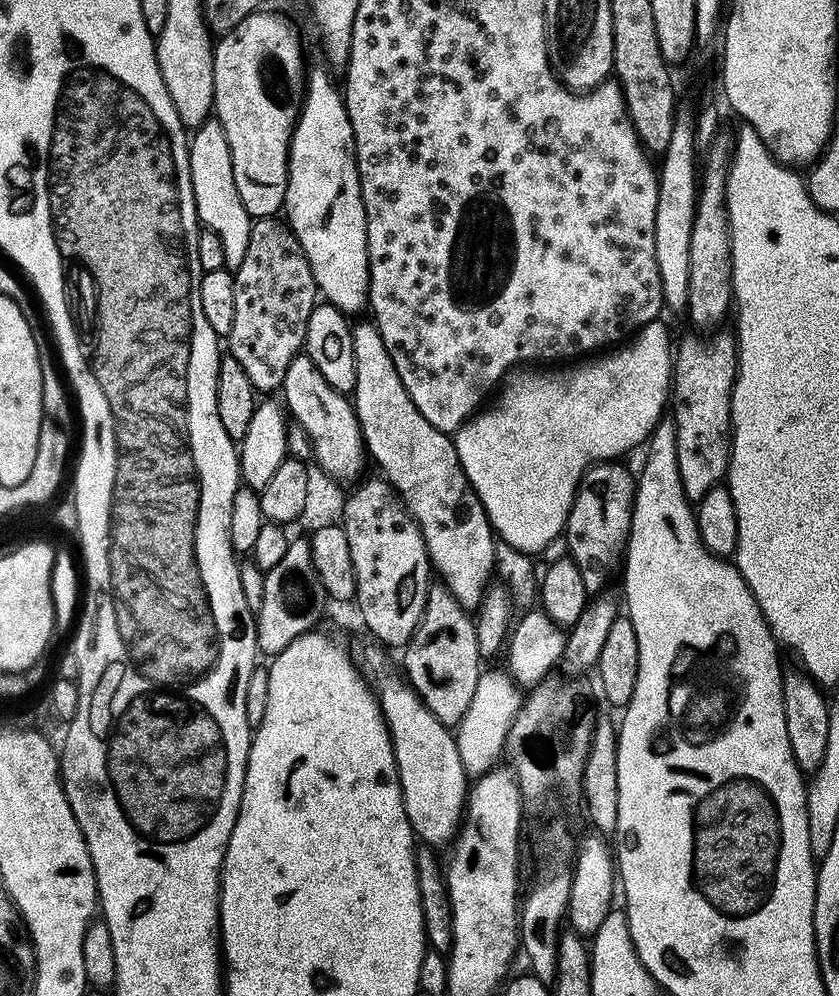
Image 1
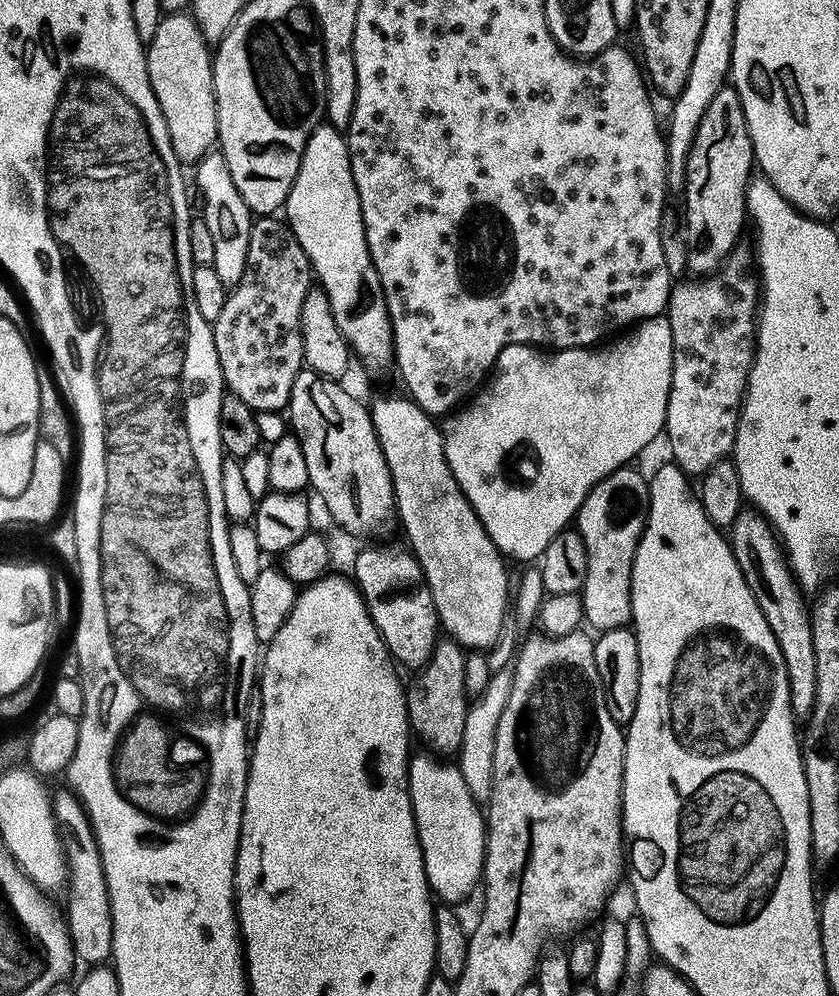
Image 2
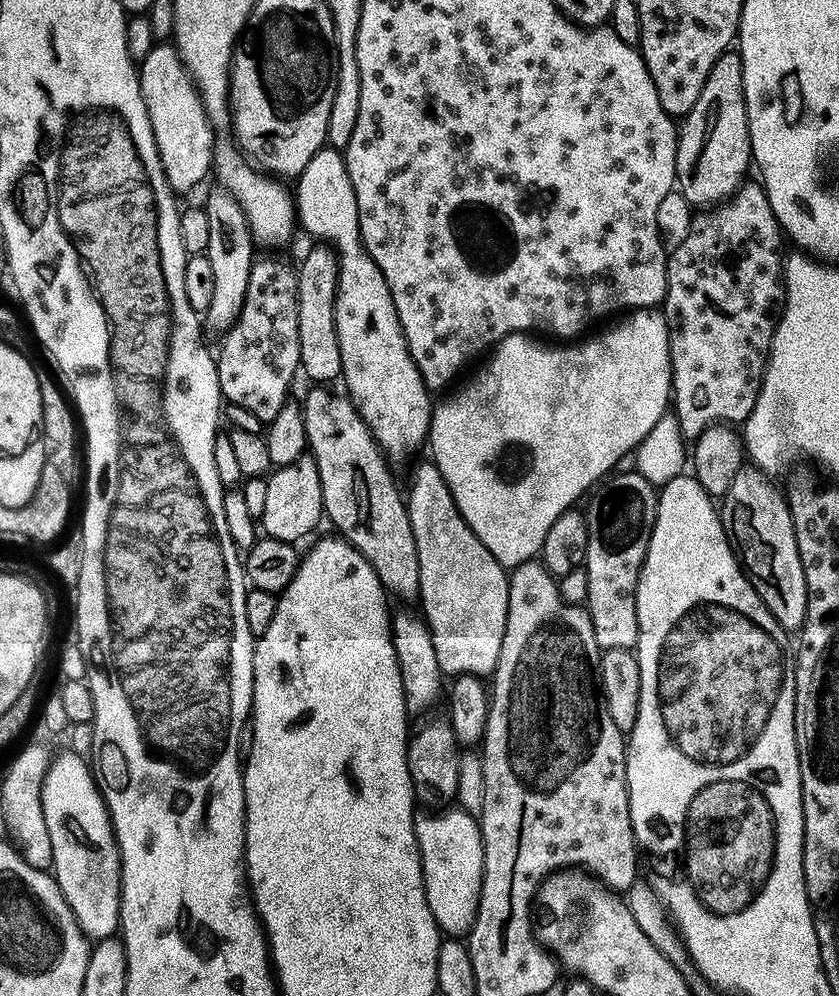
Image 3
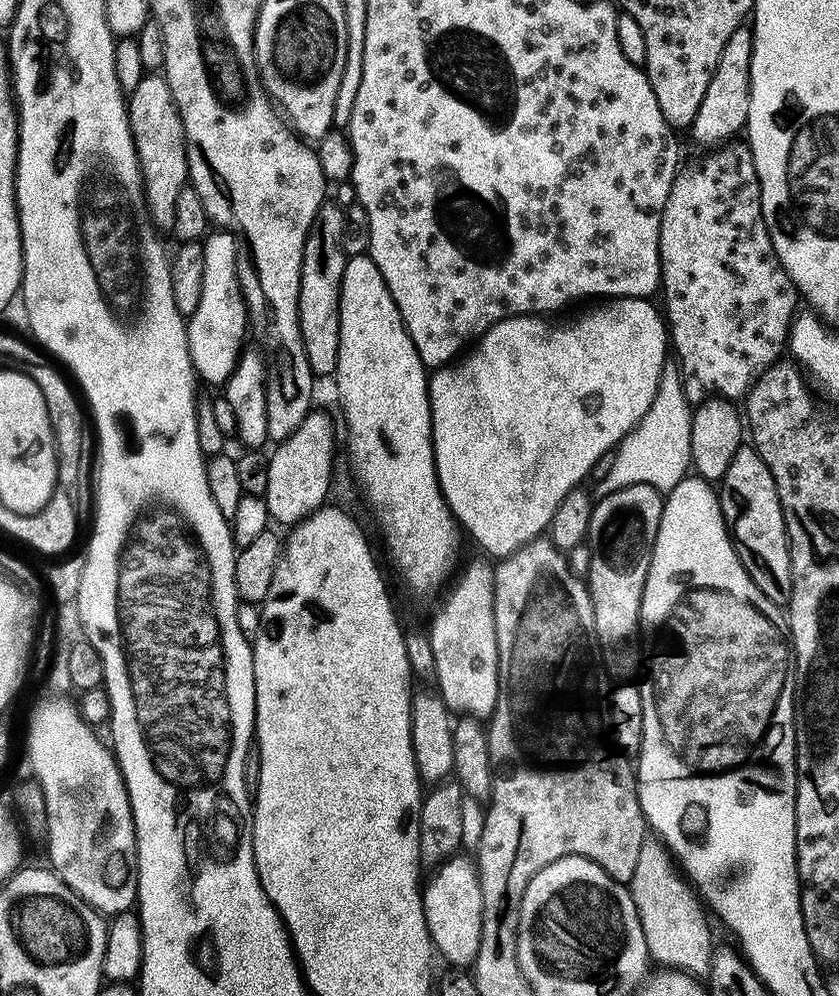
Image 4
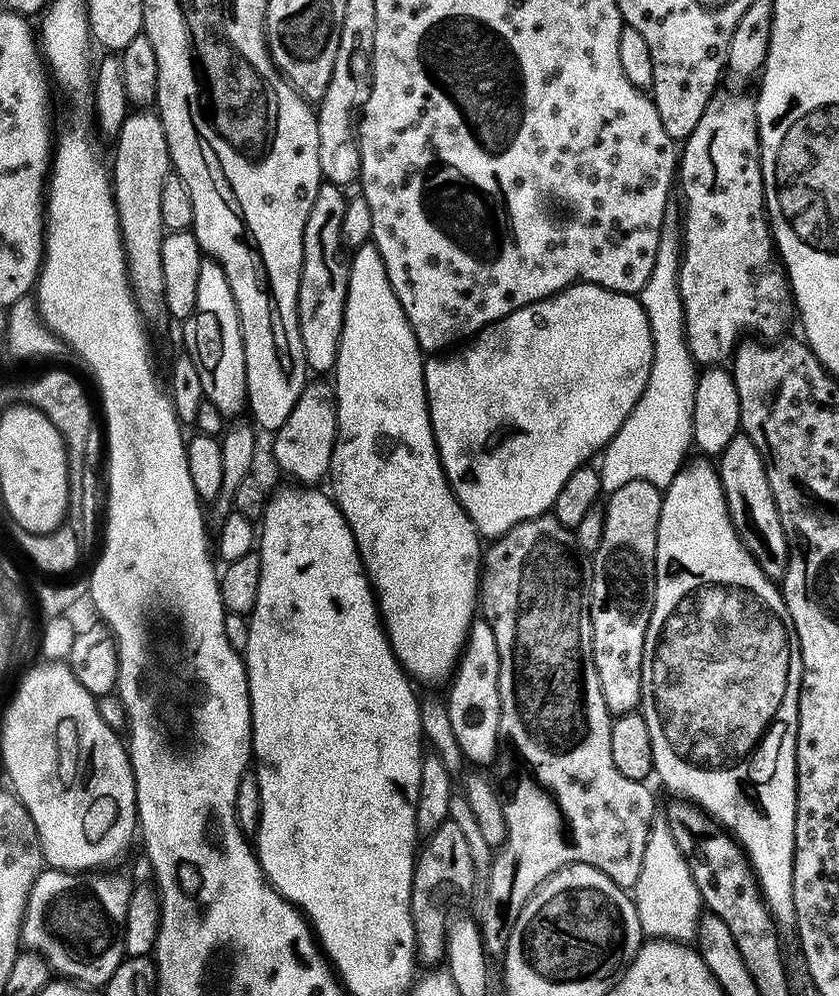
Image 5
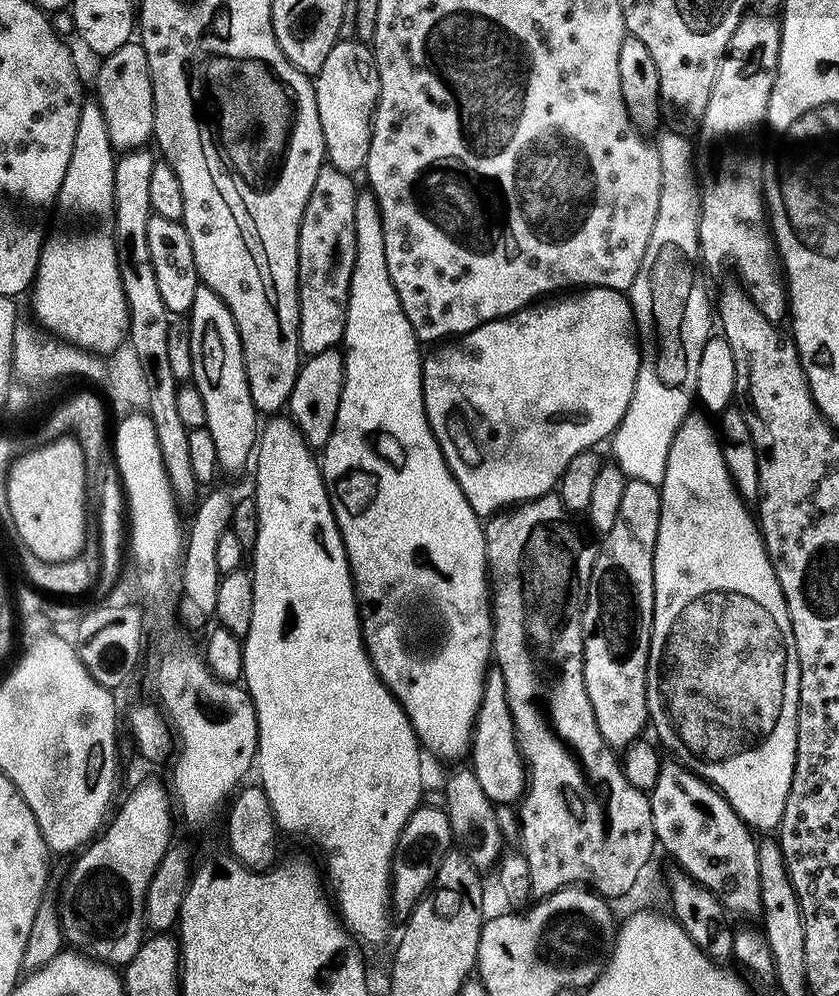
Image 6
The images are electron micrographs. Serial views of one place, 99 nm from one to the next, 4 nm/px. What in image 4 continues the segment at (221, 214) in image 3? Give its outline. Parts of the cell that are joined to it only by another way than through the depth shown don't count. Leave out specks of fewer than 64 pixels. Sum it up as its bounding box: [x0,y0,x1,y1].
[187,230,250,385]

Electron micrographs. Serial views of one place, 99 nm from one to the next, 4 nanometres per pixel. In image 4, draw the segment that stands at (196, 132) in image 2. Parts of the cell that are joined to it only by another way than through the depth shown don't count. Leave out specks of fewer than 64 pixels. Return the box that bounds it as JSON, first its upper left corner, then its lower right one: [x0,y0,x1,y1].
[126,74,189,230]

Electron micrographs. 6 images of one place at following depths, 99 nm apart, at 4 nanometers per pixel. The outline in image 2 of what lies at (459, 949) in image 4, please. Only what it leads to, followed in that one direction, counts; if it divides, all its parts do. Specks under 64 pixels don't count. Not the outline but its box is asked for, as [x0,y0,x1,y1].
[408,754,486,902]

